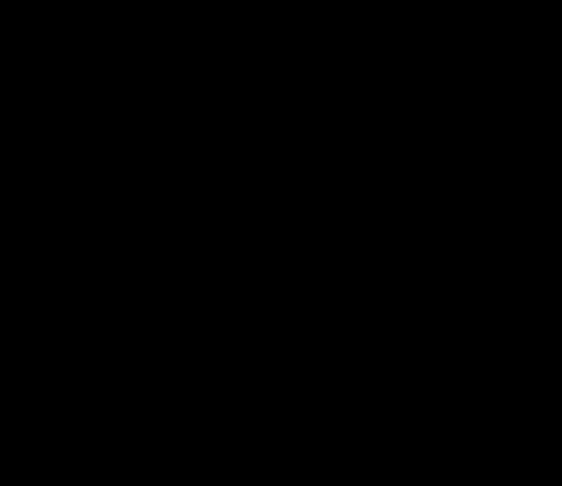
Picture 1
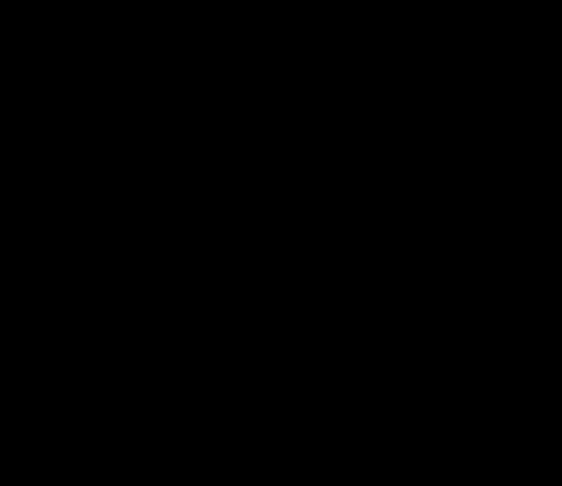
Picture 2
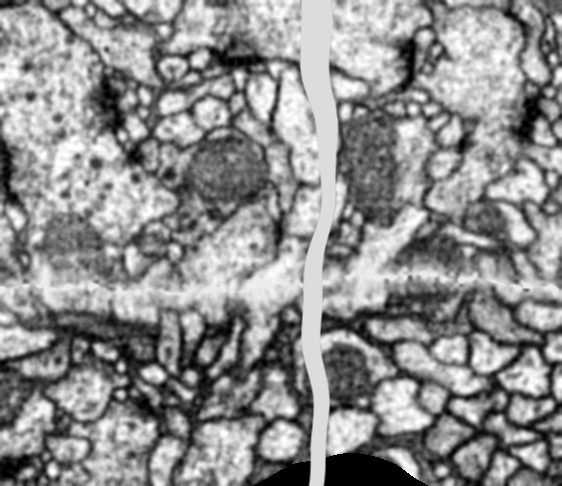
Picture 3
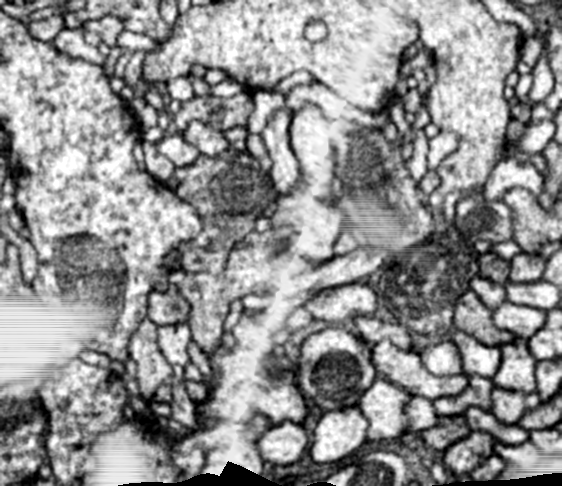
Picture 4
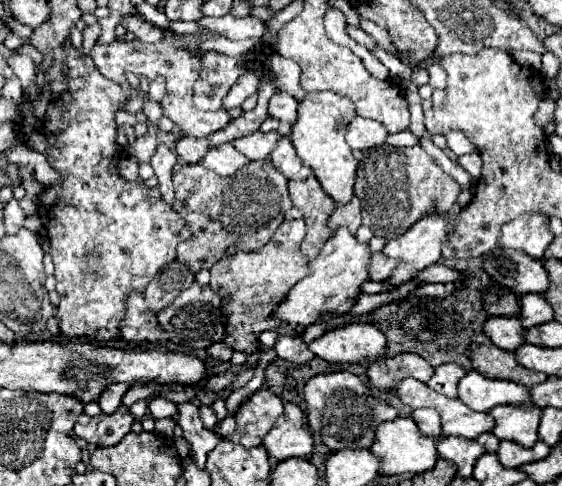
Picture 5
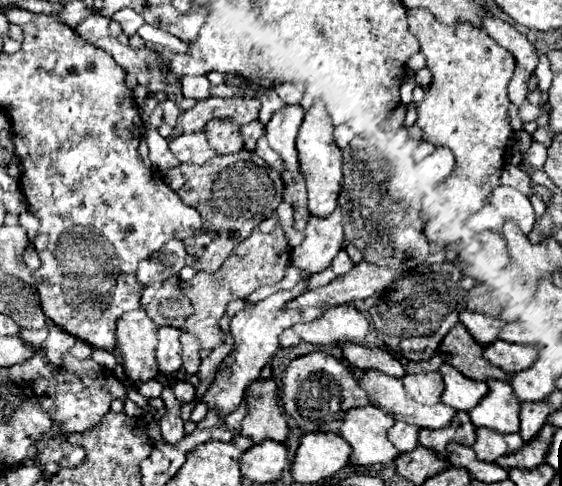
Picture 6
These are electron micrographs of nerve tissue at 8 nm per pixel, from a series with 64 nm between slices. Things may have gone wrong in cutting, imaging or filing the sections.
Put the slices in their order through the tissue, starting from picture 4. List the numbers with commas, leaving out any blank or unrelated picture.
4, 6, 3, 5

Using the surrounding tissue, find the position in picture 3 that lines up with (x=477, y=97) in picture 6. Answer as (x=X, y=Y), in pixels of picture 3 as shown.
(x=488, y=67)

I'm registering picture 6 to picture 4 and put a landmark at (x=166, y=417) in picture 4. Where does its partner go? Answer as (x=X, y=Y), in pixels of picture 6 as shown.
(x=152, y=414)

